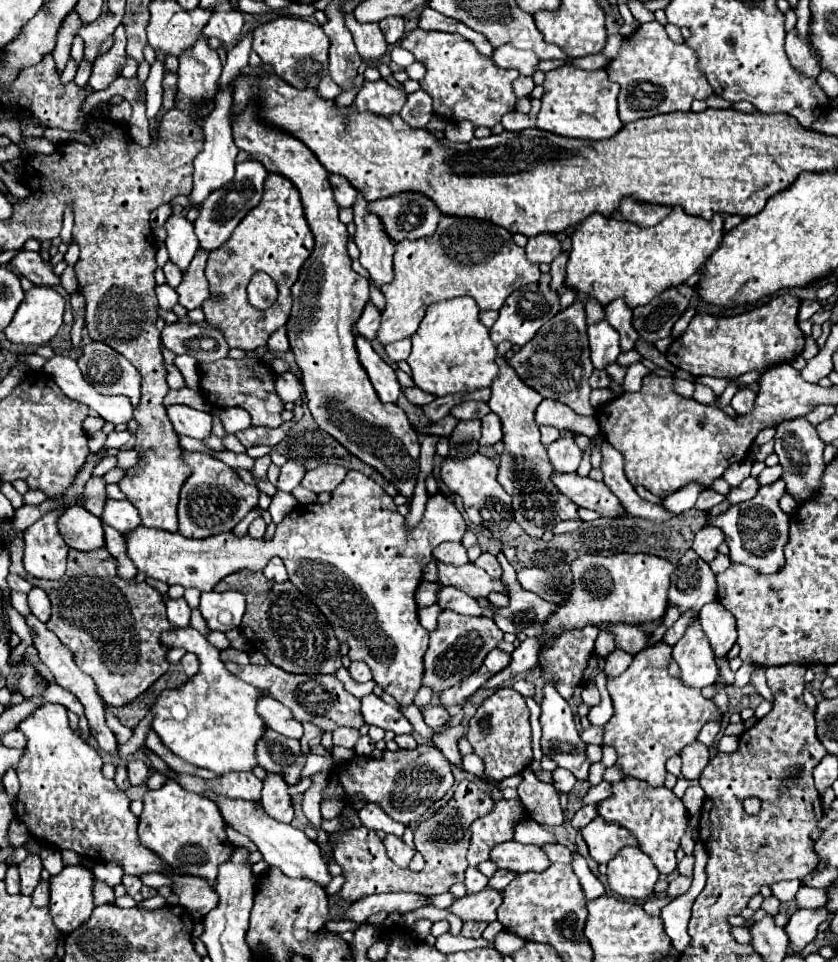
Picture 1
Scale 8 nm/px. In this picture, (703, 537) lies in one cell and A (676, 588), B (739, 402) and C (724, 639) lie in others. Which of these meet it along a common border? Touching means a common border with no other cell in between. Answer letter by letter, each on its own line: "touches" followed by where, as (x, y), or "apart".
A: touches (699, 556)
B: apart
C: apart

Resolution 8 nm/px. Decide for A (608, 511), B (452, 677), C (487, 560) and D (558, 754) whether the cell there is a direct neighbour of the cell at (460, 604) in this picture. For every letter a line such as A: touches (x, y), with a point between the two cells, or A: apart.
A: apart
B: touches (466, 614)
C: apart
D: apart

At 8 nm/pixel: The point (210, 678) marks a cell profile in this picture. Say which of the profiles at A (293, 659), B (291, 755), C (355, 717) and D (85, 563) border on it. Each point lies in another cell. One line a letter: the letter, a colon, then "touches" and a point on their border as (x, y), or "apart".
A: apart
B: touches (256, 748)
C: touches (245, 681)
D: touches (166, 632)

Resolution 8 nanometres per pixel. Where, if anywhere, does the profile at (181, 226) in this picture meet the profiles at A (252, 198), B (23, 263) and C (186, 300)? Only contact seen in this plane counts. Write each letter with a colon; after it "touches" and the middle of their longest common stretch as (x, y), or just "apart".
A: touches (196, 237)
B: apart
C: touches (189, 263)

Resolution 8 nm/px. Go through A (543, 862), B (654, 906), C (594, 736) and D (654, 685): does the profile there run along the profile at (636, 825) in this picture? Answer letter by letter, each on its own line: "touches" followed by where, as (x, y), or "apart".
A: apart
B: apart
C: apart
D: touches (644, 781)

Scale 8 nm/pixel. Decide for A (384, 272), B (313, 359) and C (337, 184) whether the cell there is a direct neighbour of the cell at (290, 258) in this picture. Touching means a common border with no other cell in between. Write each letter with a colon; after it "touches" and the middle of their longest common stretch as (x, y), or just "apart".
A: apart
B: touches (310, 231)
C: apart

